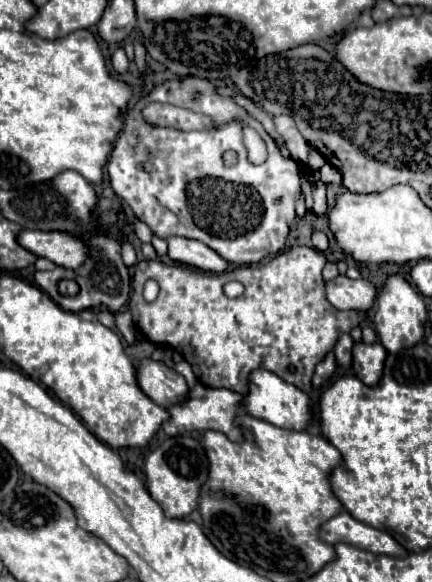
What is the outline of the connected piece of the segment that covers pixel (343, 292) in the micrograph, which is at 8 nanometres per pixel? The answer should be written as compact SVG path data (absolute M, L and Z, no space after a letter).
M336 276L326 282L326 298L340 310L368 310L374 304L376 288L364 278L352 280L348 276Z

